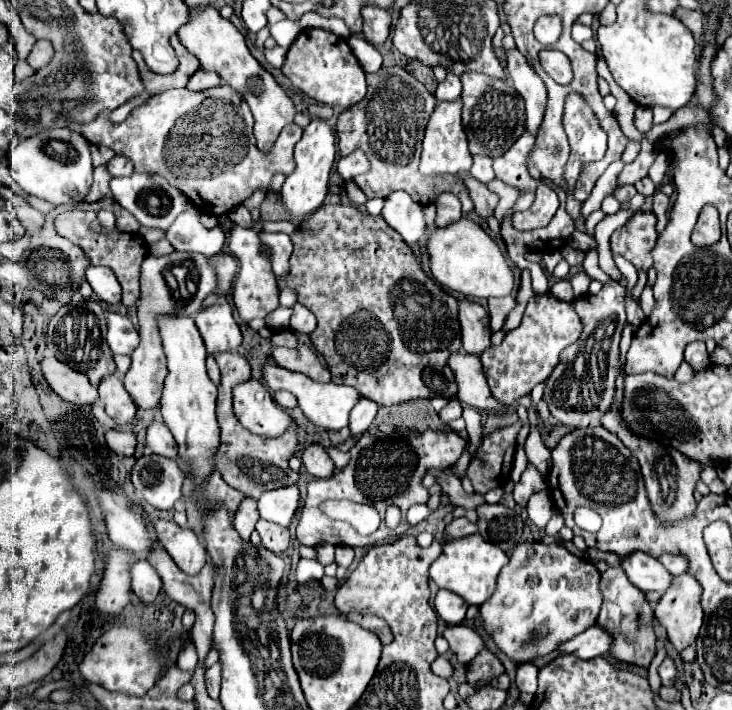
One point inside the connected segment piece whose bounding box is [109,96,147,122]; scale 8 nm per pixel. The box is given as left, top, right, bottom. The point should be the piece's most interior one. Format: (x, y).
(120, 114)

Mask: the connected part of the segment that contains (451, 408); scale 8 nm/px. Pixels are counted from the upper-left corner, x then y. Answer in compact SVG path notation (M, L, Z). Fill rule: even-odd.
M451 400L451 402L439 412L439 416L441 416L443 422L451 422L451 420L461 418L461 404L459 404L457 400Z

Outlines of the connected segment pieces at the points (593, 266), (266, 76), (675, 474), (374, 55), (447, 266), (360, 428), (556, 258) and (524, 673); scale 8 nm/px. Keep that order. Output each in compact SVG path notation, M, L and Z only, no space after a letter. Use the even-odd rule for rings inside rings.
M587 250L585 256L587 256L587 274L589 274L593 280L609 282L609 276L607 276L607 274L599 268L599 264L597 264L597 250Z
M209 6L203 14L191 14L187 26L179 28L179 40L181 44L199 60L201 68L207 72L219 74L223 84L231 86L235 92L243 96L243 100L249 104L253 118L255 118L255 128L253 134L257 138L257 148L261 152L269 152L279 136L279 132L293 122L295 116L295 104L293 100L285 94L285 90L275 82L275 78L251 56L245 36L225 18L219 16L219 12Z
M619 376L619 380L617 380L617 400L611 406L611 410L607 410L607 414L603 416L601 424L609 432L613 432L631 452L635 452L635 456L637 456L637 460L641 464L641 472L643 472L647 496L649 496L651 510L653 510L655 518L661 520L661 522L679 522L679 520L691 518L695 514L695 508L697 508L697 502L693 498L693 490L695 490L695 484L697 484L697 480L701 476L703 466L699 462L683 456L681 452L675 452L675 450L669 452L669 450L665 450L661 444L655 444L655 440L647 440L647 438L635 436L623 424L621 408L619 408L621 400L623 400L623 376Z
M351 36L351 38L347 40L347 44L351 46L353 54L357 56L359 64L363 66L365 72L377 72L377 70L381 68L383 58L381 58L379 50L377 50L375 46L371 46L367 40L363 40L361 36Z
M459 218L449 226L435 228L427 240L427 252L433 278L451 292L471 298L489 298L507 296L513 290L513 274L499 244L469 218Z
M361 398L359 404L351 410L351 420L349 420L349 432L351 432L351 438L357 438L361 436L373 422L375 414L377 414L377 404L373 400L367 400L367 398Z
M551 250L551 252L545 252L545 254L543 254L543 262L545 262L545 268L547 268L549 274L553 272L553 268L555 268L561 260L563 260L563 256L561 256L559 250Z
M521 664L517 668L517 688L521 692L529 692L529 694L535 694L537 692L537 674L539 674L539 668L533 666L533 664Z

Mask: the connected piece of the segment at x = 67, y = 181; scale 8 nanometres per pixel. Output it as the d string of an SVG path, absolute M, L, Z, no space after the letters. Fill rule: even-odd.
M55 128L23 140L17 148L9 150L9 170L13 180L37 198L43 198L55 206L79 204L85 200L93 184L93 164L89 144L73 130Z

